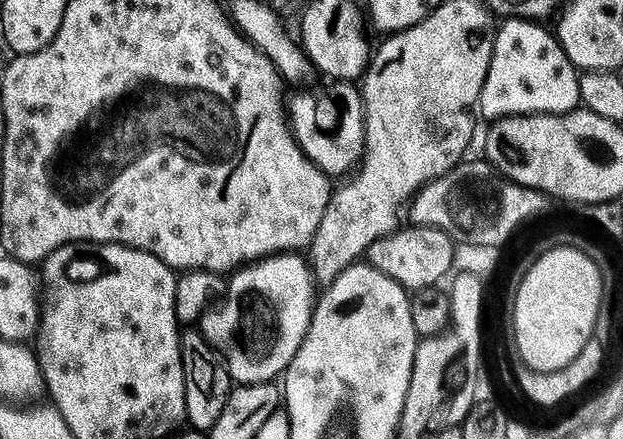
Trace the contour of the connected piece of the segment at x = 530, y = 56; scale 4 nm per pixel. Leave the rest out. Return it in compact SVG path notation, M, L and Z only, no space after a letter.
M509 17L497 28L490 71L480 92L478 113L481 118L488 117L489 122L494 122L499 117L517 117L523 113L568 113L580 105L578 70L570 63L555 36L549 30L547 33L542 26L523 17Z

